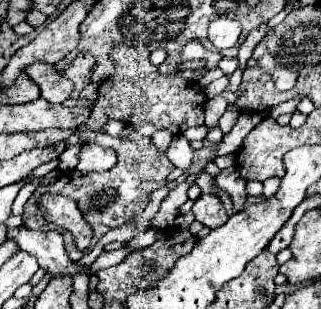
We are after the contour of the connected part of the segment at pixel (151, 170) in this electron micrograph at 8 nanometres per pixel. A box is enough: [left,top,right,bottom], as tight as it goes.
[24,128,174,248]

